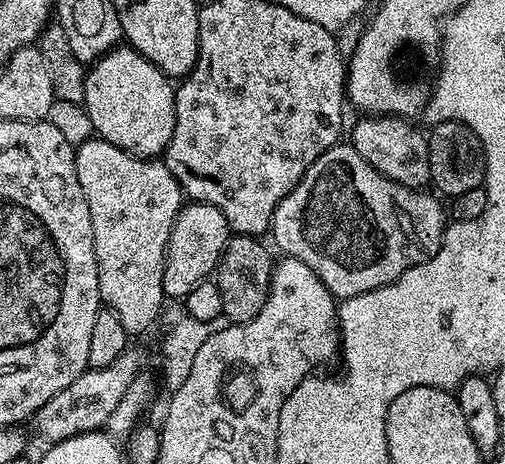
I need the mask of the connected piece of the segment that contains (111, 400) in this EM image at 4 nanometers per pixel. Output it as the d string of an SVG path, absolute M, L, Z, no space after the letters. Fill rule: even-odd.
M129 347L112 363L103 368L88 368L70 386L55 394L50 402L45 402L31 418L36 432L48 443L57 443L81 433L102 429L109 421L111 414L122 401L123 394L133 384L141 366L141 356Z

